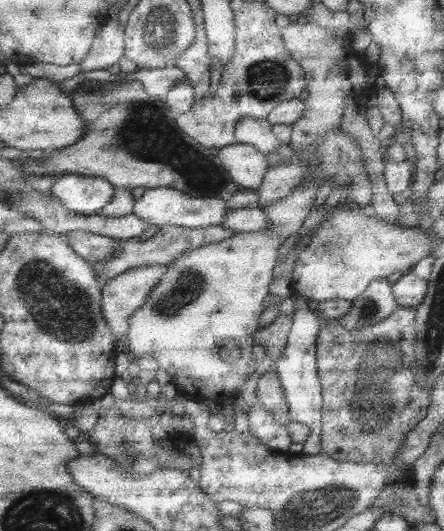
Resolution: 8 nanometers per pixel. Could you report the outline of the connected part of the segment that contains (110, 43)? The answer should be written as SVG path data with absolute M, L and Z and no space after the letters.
M118 17L108 19L106 24L100 26L89 55L82 60L82 72L106 70L114 66L124 55L125 30L122 29Z

